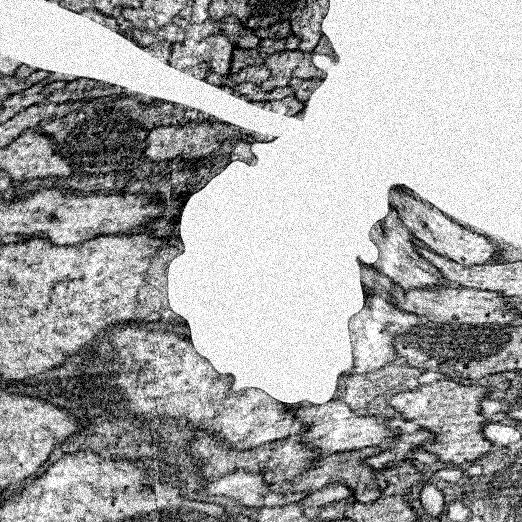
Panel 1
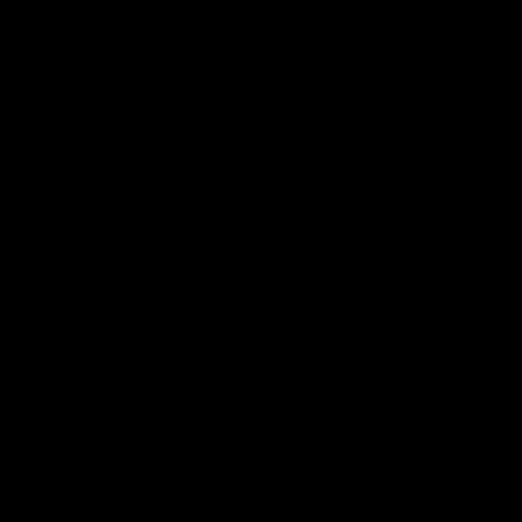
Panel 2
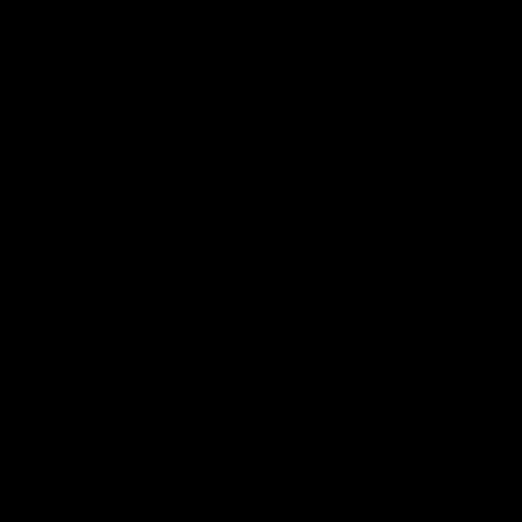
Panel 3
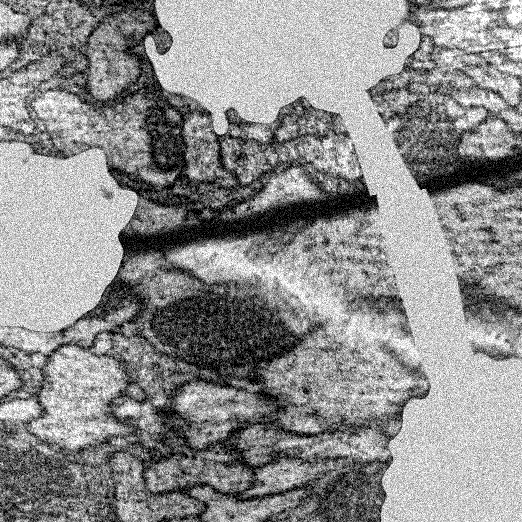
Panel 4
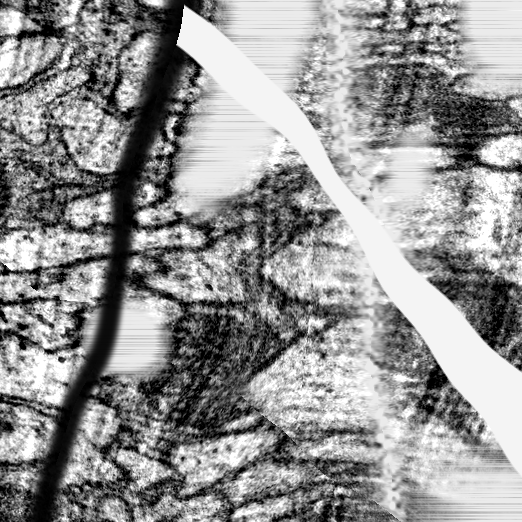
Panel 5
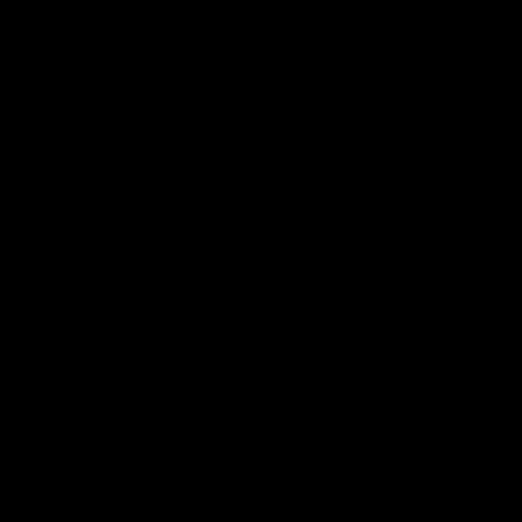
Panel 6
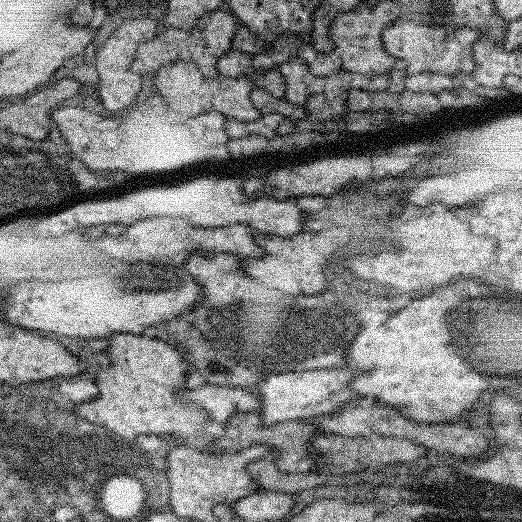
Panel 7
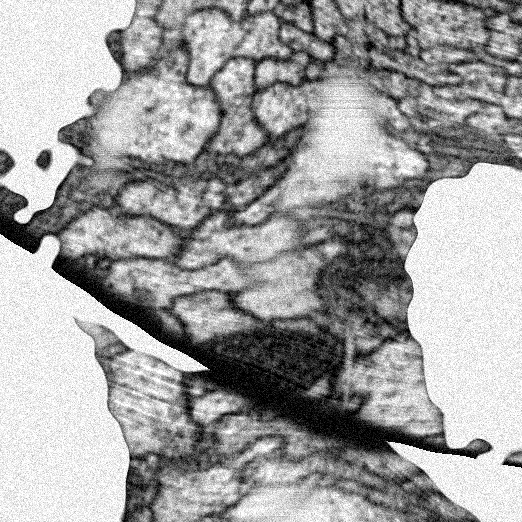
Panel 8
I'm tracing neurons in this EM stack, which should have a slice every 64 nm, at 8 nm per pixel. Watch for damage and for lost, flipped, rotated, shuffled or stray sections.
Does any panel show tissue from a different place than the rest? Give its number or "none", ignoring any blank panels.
none

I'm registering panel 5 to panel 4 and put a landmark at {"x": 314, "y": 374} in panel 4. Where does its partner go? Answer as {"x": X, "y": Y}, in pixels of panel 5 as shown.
{"x": 278, "y": 381}

